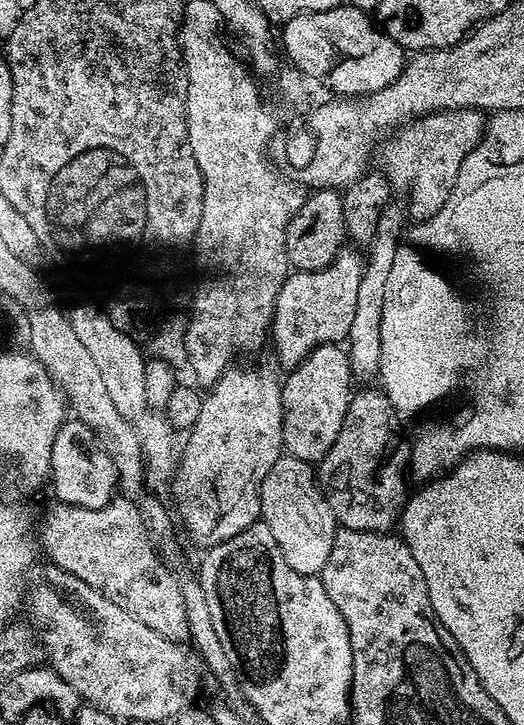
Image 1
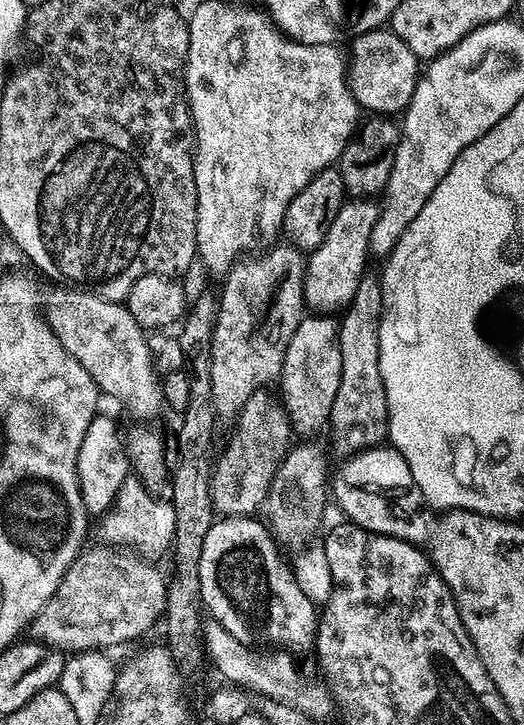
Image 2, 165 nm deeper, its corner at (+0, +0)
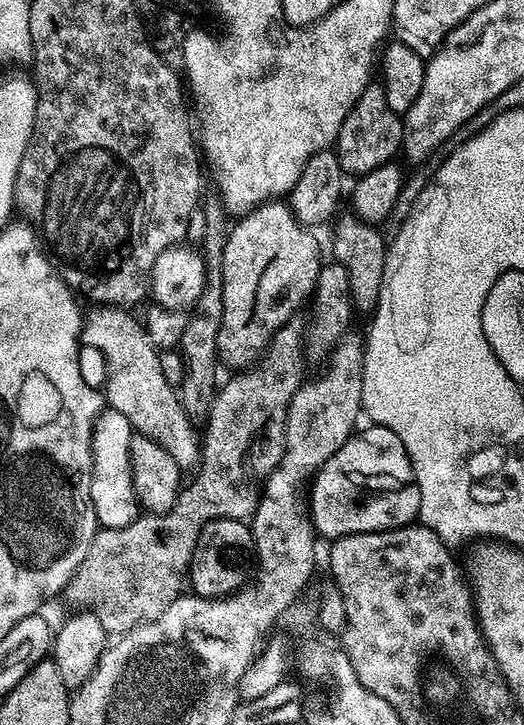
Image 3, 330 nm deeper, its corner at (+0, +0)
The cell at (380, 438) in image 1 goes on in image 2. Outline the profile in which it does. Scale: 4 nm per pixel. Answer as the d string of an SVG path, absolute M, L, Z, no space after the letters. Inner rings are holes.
M365 274L358 282L358 290L354 290L354 298L338 320L342 382L338 382L338 395L334 397L330 433L333 450L341 452L344 458L383 445L388 439L388 407L380 369L380 319L383 313L384 299L379 279Z

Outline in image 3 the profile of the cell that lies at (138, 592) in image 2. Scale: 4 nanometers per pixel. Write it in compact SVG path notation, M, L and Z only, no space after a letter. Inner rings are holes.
M297 314L292 316L281 328L272 335L272 340L268 343L267 348L260 353L258 359L251 366L243 369L233 380L228 380L219 385L216 395L212 399L211 408L206 415L208 425L202 429L202 451L200 454L200 465L195 473L196 481L192 485L185 487L180 495L176 497L176 504L172 507L171 512L153 512L151 514L137 515L136 519L128 523L124 528L100 528L95 538L90 542L90 550L86 550L86 558L82 558L82 562L78 566L78 570L72 575L72 581L68 583L66 589L66 597L68 600L80 610L91 610L96 613L98 622L102 622L104 631L109 634L123 634L132 632L138 626L154 622L154 618L158 618L158 614L162 614L162 610L166 610L166 606L170 606L170 602L174 602L182 594L183 586L186 584L186 577L190 572L192 555L196 553L196 542L200 539L200 532L211 520L242 520L247 521L256 513L256 505L260 503L262 495L261 488L270 473L272 473L282 462L284 457L284 439L286 438L286 418L290 410L290 402L294 398L294 394L300 389L300 385L306 379L304 373L304 335L308 332L308 324L303 320L303 315Z

